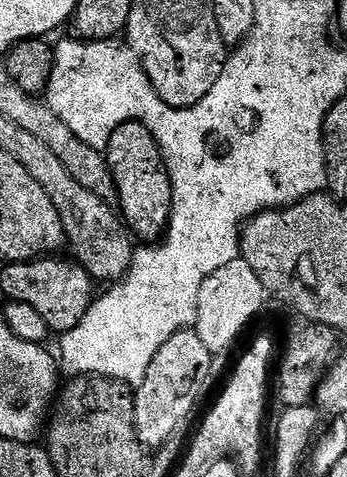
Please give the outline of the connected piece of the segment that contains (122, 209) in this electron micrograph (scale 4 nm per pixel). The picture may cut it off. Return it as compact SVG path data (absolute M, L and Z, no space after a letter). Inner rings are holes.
M127 121L112 134L105 149L107 165L115 179L117 208L128 229L140 241L155 242L171 221L171 174L153 134L139 121Z

